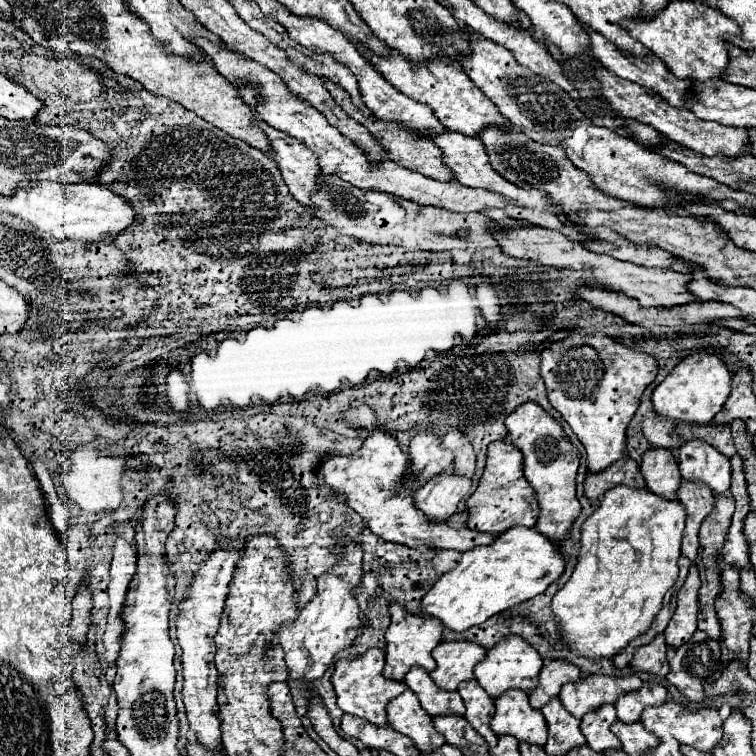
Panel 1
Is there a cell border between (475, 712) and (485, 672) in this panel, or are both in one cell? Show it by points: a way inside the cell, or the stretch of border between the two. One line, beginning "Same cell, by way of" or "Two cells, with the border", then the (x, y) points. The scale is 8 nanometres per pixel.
Two cells, with the border (475, 679), (475, 681), (485, 690), (485, 693), (488, 693), (488, 696), (490, 698), (493, 698), (495, 701)

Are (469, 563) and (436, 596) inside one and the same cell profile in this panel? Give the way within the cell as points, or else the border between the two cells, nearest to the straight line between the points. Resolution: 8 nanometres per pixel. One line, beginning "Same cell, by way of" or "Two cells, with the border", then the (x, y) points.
Same cell, by way of (453, 583)

